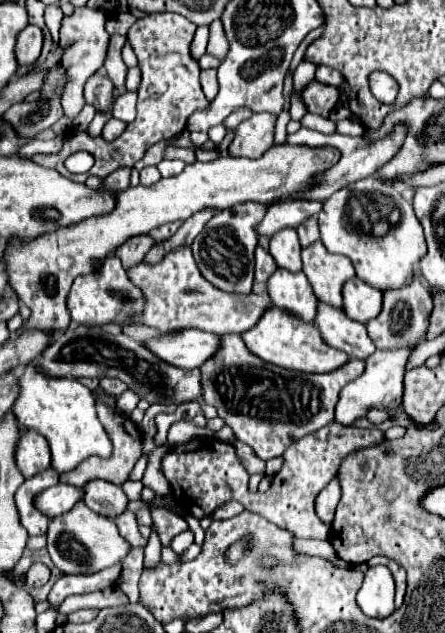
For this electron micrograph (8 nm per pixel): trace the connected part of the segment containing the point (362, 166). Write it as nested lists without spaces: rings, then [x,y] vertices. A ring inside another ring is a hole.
[[[301,127],[296,133],[287,135],[287,142],[294,145],[308,146],[308,147],[320,147],[322,145],[331,145],[341,151],[341,159],[335,167],[323,171],[323,179],[319,179],[319,183],[315,183],[317,187],[311,187],[311,191],[307,191],[307,195],[289,195],[289,199],[311,199],[311,201],[325,201],[327,197],[331,197],[335,191],[339,191],[341,187],[353,183],[353,181],[359,181],[363,177],[369,177],[369,175],[375,175],[375,171],[385,165],[395,153],[397,153],[397,147],[401,145],[403,141],[403,127],[395,127],[393,135],[391,137],[385,137],[385,139],[379,139],[379,141],[369,141],[367,137],[345,137],[345,135],[339,135],[339,133],[333,133],[331,135],[324,135],[318,131]]]

